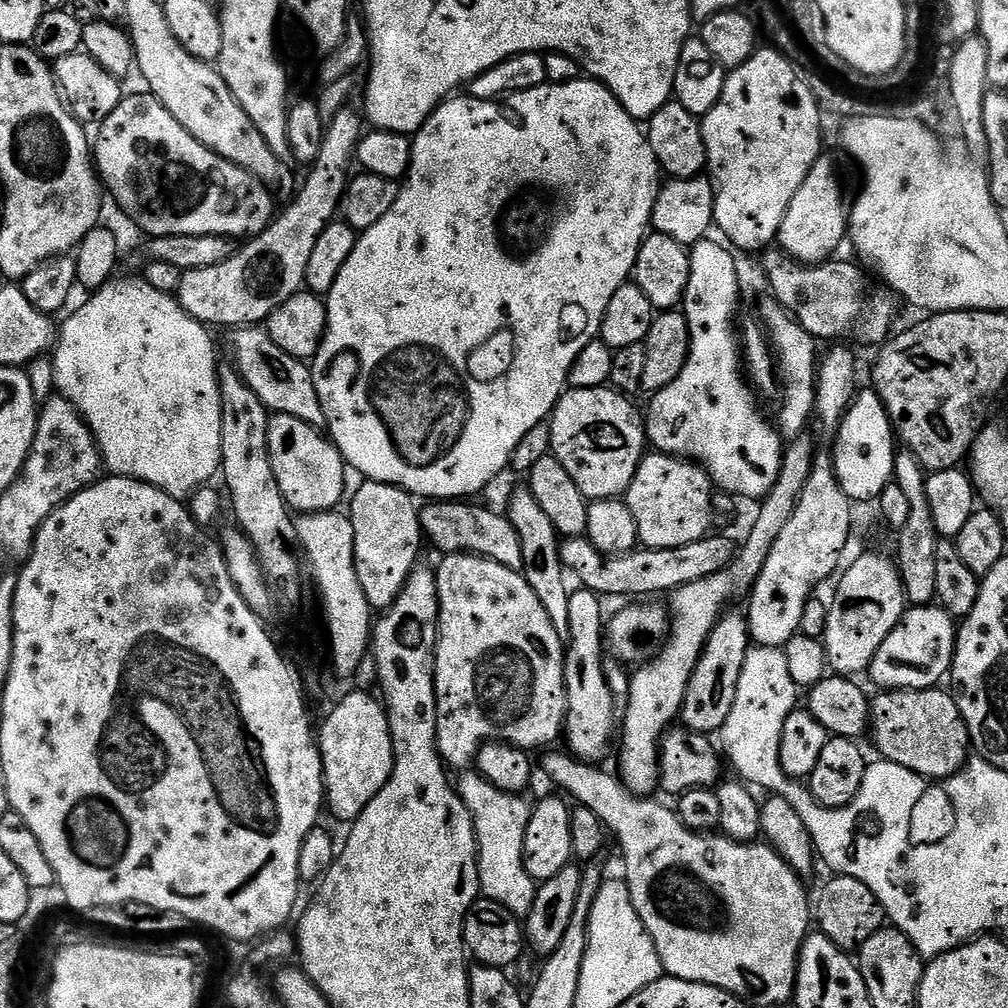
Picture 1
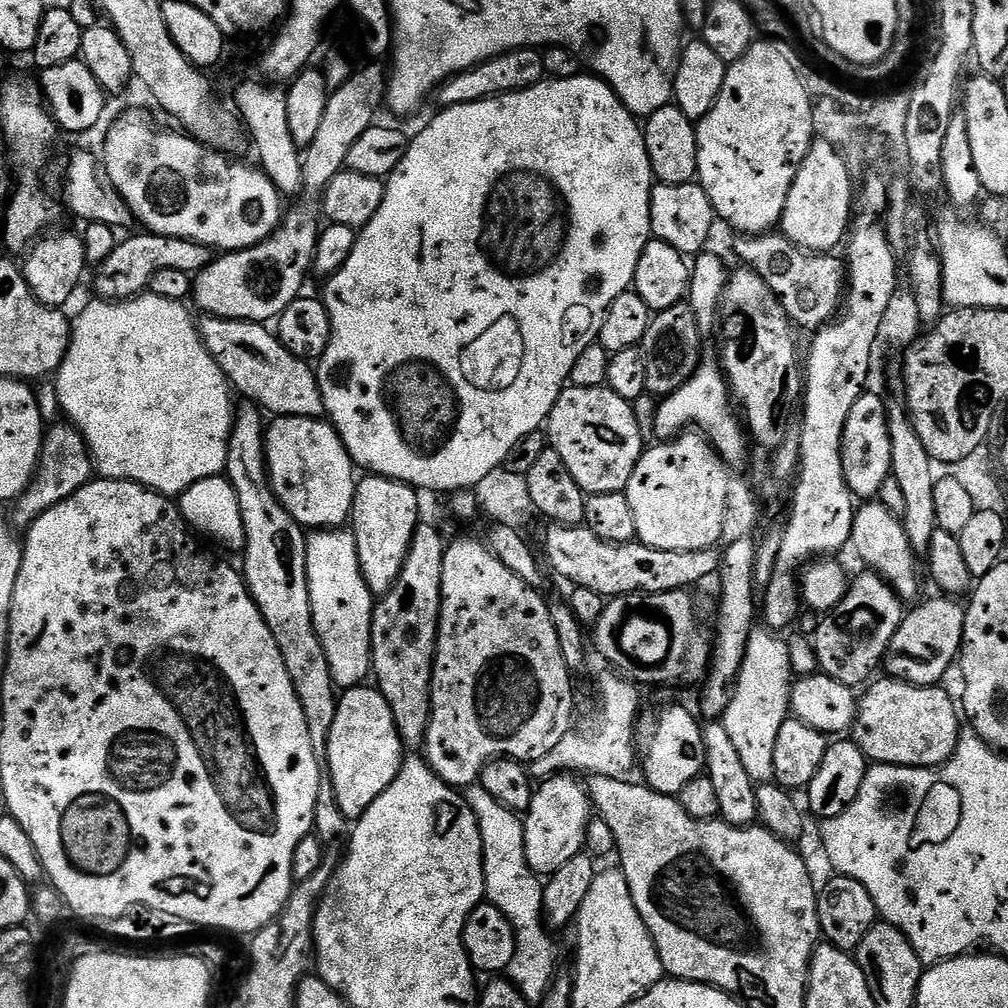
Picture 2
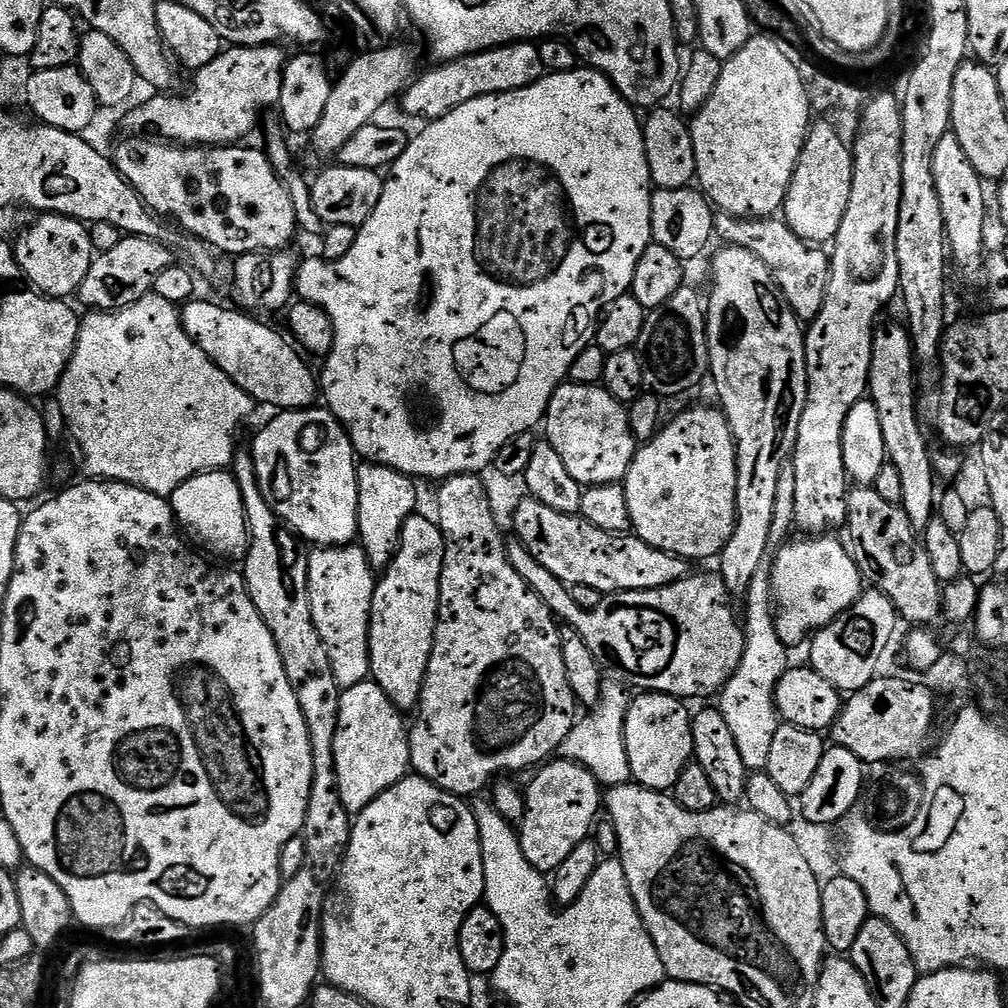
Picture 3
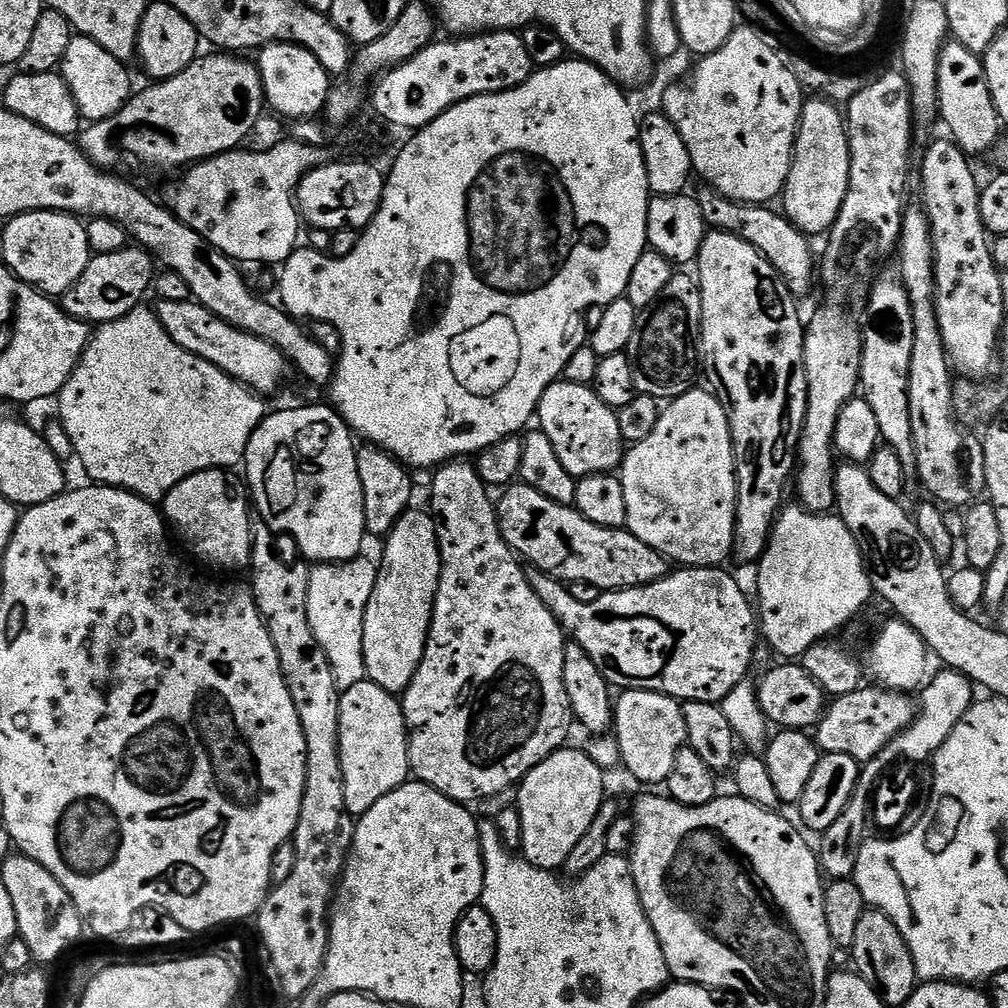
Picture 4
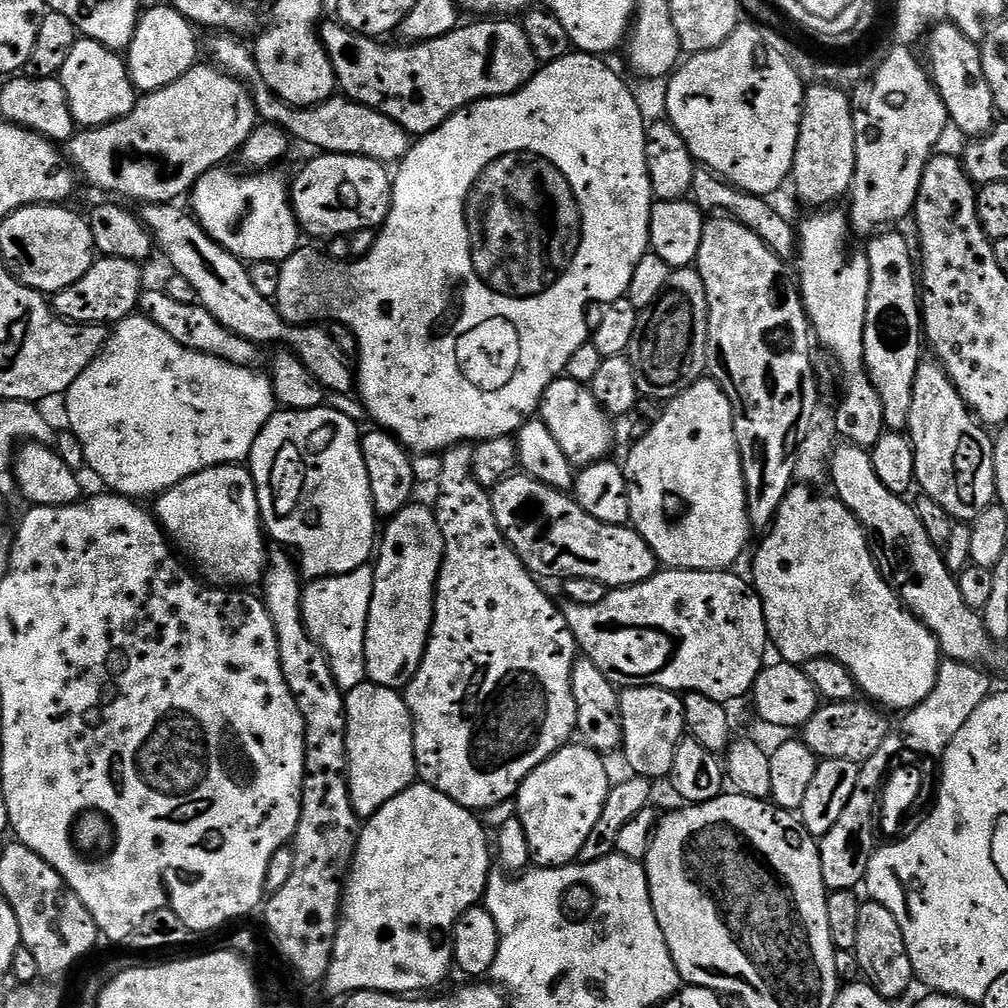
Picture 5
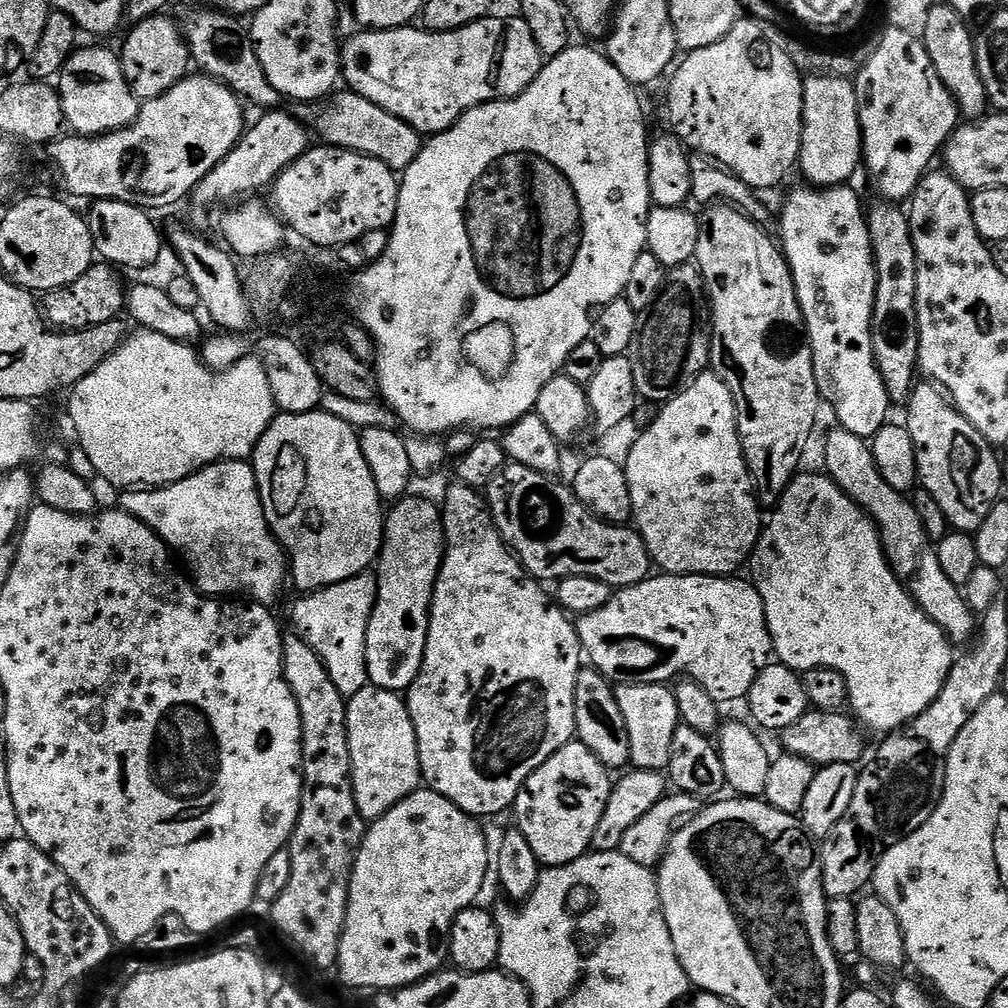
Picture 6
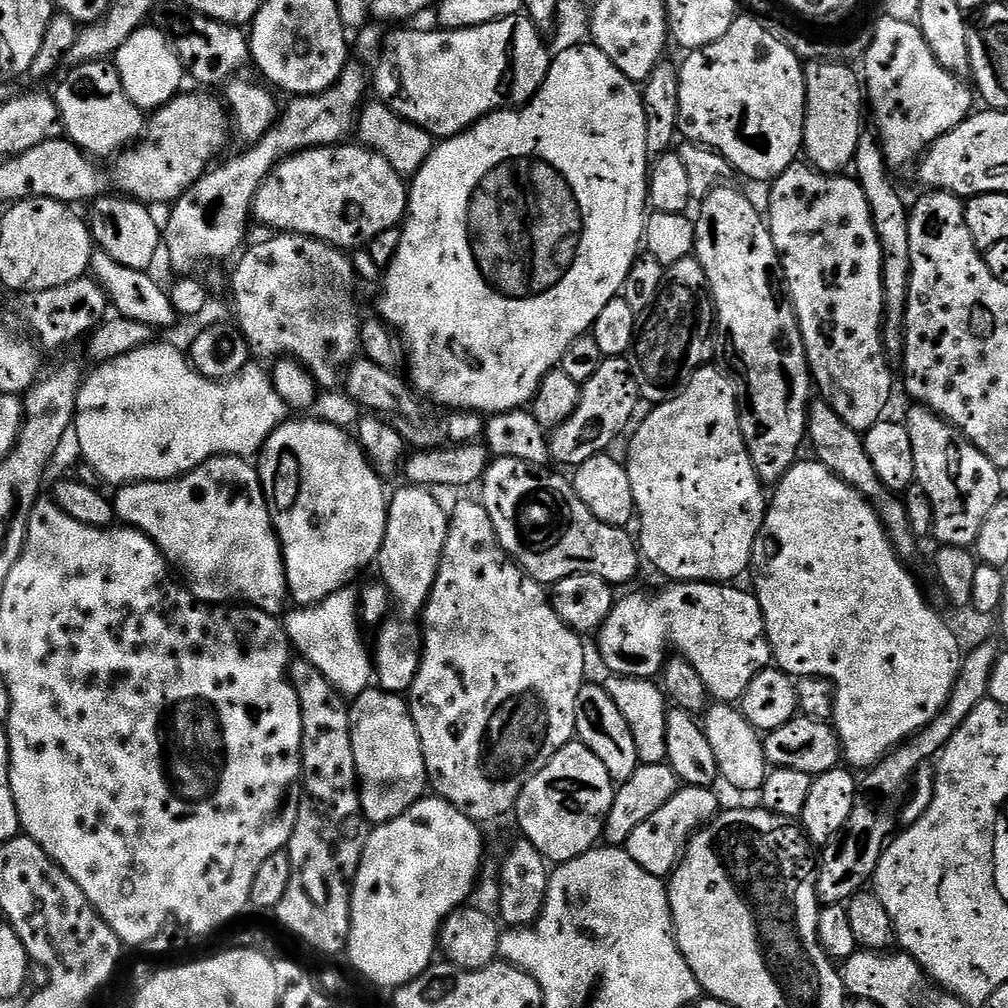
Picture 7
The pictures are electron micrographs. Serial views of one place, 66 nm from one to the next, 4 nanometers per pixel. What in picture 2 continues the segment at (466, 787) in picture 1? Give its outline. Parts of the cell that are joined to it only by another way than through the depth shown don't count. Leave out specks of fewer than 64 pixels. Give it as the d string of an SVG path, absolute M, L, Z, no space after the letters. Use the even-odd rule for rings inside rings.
M479 786L467 789L466 799L476 816L484 847L484 895L512 924L516 932L516 949L506 969L507 979L529 1000L543 1000L551 988L556 972L556 944L540 919L540 902L544 889L541 877L530 870L524 857L524 826L521 817L502 806Z

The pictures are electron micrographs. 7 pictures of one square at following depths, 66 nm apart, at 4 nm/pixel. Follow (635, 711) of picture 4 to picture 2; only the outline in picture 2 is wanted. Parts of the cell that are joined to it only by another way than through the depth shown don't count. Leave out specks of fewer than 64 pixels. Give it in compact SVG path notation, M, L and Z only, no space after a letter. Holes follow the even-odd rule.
M676 704L673 706L673 708L662 709L660 712L660 717L658 717L657 720L654 721L652 724L652 737L650 737L649 740L645 742L644 752L642 748L642 755L639 757L638 760L638 768L639 771L644 771L644 776L642 776L643 783L647 784L648 787L653 788L653 790L658 794L662 794L663 796L679 797L680 791L682 790L682 786L686 786L686 782L690 782L694 778L698 778L700 775L702 775L702 769L704 766L704 750L702 747L702 724L701 721L697 719L695 715L693 716L694 717L692 717L691 714L688 713L682 705Z

